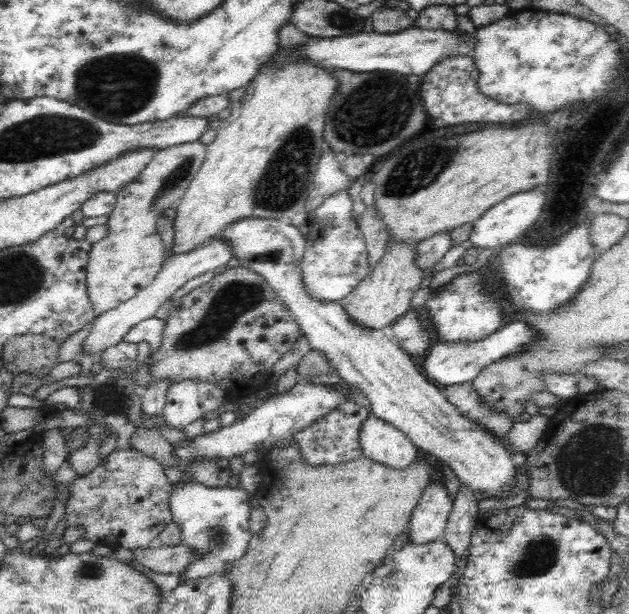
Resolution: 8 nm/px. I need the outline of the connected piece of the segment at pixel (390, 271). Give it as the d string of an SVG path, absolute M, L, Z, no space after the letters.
M387 244L386 254L375 264L374 270L346 298L338 302L346 311L348 319L366 329L382 331L407 314L411 309L410 300L422 280L422 270L414 265L416 248L417 244Z

